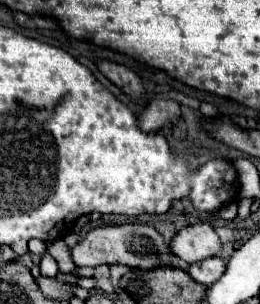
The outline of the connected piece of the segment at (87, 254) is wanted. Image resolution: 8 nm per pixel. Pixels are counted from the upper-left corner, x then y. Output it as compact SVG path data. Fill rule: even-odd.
M118 225L118 227L100 227L90 231L76 247L74 251L70 251L72 261L76 263L76 267L88 265L88 267L96 267L96 265L112 265L112 263L122 263L128 265L132 269L156 269L156 267L166 267L172 265L174 253L170 251L168 241L150 225Z

